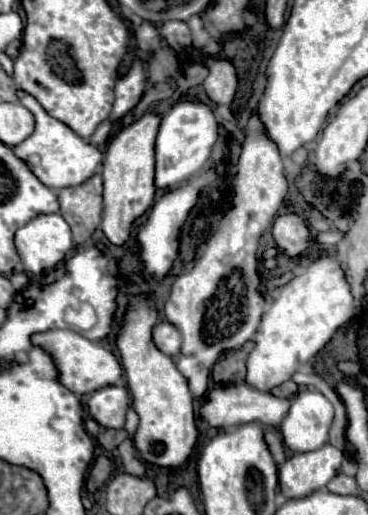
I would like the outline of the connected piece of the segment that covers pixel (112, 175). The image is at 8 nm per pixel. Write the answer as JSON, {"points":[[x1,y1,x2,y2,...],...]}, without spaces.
{"points":[[148,111,132,125,124,127,108,145,102,167,102,179,104,179,102,231,108,237,108,241,114,245,122,245,128,239,134,219,146,213,154,201,156,193,154,145,156,145,156,133,160,129,160,117,162,115,156,111]]}

